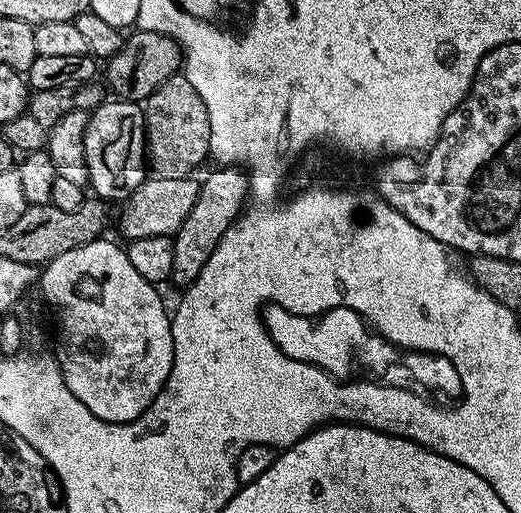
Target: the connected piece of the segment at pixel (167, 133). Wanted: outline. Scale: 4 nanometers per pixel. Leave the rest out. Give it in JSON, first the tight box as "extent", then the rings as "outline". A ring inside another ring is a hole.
{"extent":[144,72,210,178],"outline":[[[179,72],[155,88],[150,98],[144,102],[144,109],[146,111],[146,156],[149,169],[160,178],[191,177],[195,173],[194,169],[202,161],[207,161],[210,153],[208,108],[204,108],[204,100],[200,100],[200,92],[192,88],[185,73]]]}

